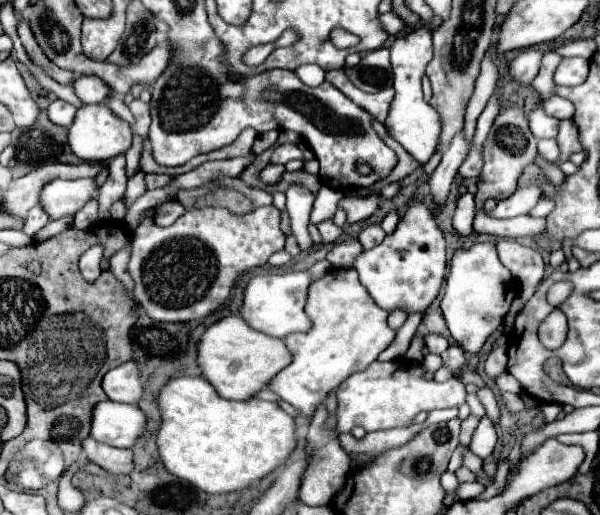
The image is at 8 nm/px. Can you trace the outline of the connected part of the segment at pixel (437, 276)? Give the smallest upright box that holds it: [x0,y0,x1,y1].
[353,201,447,315]

